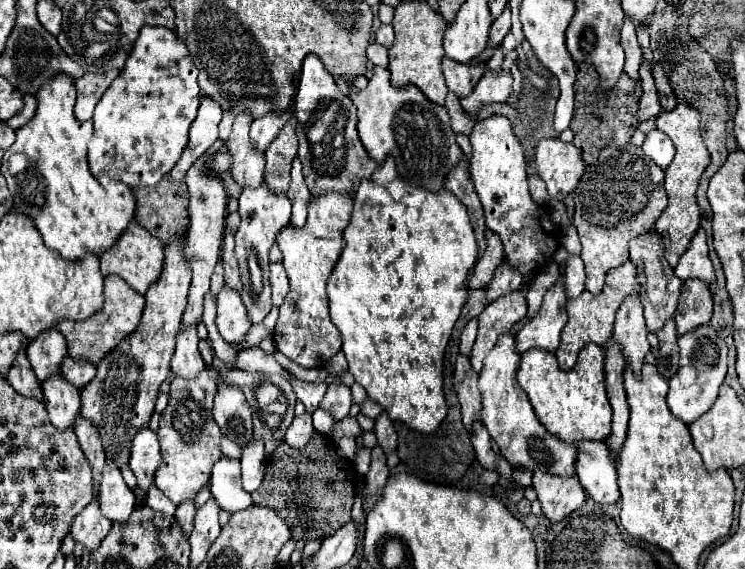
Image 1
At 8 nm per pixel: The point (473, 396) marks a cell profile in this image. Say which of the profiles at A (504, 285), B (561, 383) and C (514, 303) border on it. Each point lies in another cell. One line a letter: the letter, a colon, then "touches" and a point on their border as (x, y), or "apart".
A: apart
B: apart
C: touches (472, 366)

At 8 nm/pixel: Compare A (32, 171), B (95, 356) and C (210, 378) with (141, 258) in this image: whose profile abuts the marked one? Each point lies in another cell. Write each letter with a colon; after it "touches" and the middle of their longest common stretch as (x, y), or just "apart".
A: touches (117, 239)
B: touches (126, 283)
C: apart

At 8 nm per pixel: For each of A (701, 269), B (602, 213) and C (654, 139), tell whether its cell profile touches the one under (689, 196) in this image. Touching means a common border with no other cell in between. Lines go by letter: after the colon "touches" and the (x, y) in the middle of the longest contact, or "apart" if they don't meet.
A: touches (687, 248)
B: touches (667, 198)
C: touches (671, 142)

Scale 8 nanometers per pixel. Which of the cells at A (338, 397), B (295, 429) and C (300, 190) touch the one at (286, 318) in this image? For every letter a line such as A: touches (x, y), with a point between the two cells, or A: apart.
A: apart
B: apart
C: touches (306, 216)

